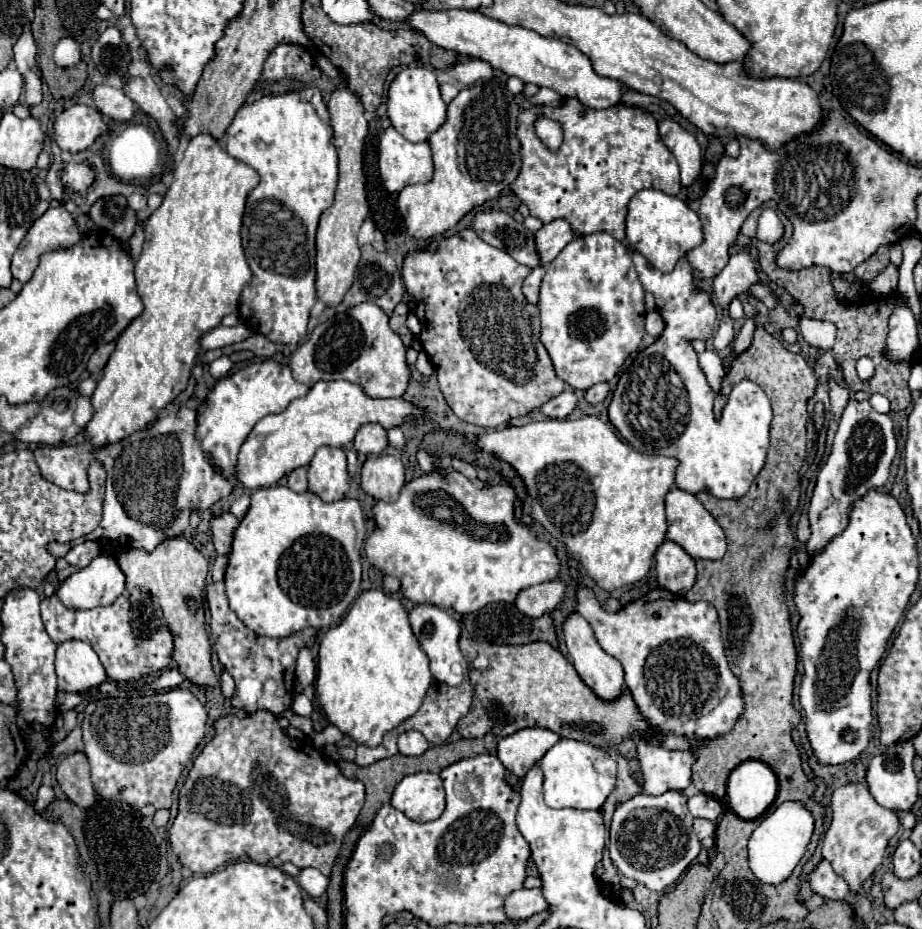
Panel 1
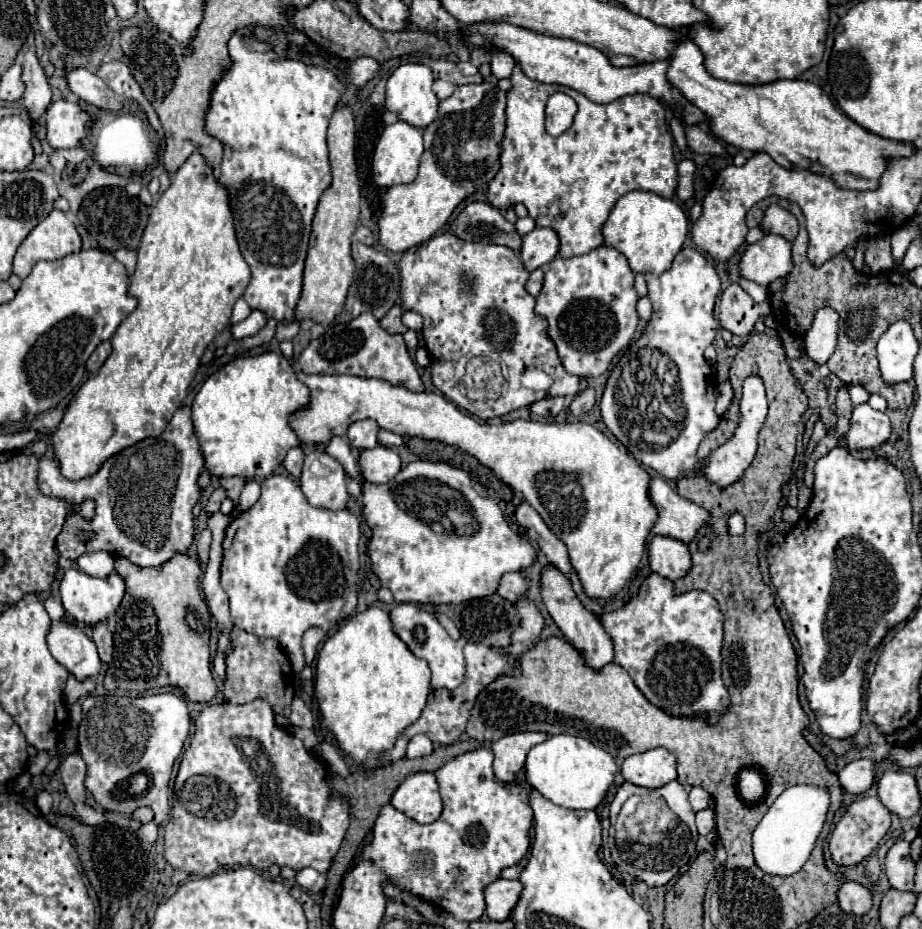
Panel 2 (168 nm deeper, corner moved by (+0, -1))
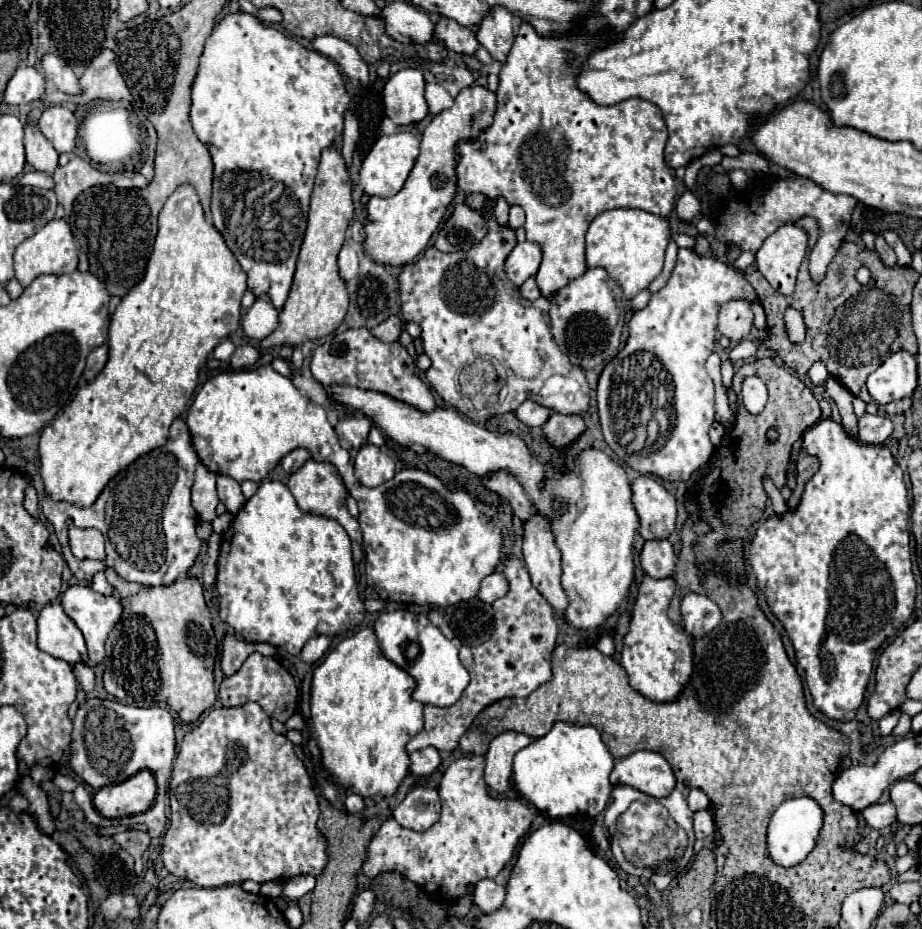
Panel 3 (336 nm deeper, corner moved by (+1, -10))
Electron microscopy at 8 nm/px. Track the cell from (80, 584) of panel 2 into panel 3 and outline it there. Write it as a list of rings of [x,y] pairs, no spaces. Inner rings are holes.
[[[71,585],[61,597],[61,605],[63,605],[65,613],[75,621],[75,625],[81,629],[81,633],[85,637],[87,665],[89,667],[99,665],[105,659],[105,639],[121,619],[121,603],[119,603],[119,599],[115,595],[111,595],[111,597],[99,595],[87,585]]]

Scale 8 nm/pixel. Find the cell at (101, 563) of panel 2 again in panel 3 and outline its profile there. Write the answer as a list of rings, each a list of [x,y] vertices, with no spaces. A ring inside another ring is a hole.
[[[97,573],[97,575],[93,577],[93,581],[91,581],[91,589],[97,591],[97,593],[101,593],[101,595],[113,595],[113,591],[115,591],[115,589],[109,585],[109,581],[105,579],[103,573]]]

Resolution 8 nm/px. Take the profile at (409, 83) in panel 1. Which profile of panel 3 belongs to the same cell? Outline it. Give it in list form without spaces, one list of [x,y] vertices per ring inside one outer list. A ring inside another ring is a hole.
[[[401,69],[391,75],[383,87],[383,105],[395,125],[419,123],[427,117],[429,107],[423,97],[425,79],[419,69]]]

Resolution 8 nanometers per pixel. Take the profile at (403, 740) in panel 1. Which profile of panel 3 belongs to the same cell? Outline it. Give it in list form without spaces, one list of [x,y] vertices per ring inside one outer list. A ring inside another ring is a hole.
[[[427,747],[427,749],[419,749],[411,753],[411,773],[413,775],[431,775],[437,771],[439,765],[441,765],[441,757],[435,747]]]

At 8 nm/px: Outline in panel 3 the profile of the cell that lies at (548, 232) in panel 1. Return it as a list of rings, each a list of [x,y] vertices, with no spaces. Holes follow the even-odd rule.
[[[523,241],[517,243],[515,249],[509,253],[509,257],[505,259],[505,273],[507,279],[521,287],[529,277],[535,275],[535,271],[539,269],[541,263],[541,247],[537,243],[531,241]]]

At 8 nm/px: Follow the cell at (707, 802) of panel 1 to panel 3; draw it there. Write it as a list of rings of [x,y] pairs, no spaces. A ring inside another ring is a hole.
[[[691,789],[687,795],[687,803],[689,803],[691,811],[701,811],[701,809],[709,807],[709,797],[701,789]]]

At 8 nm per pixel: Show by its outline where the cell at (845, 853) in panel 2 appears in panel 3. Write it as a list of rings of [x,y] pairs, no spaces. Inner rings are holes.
[[[891,801],[875,803],[875,805],[867,807],[867,809],[863,809],[863,817],[865,817],[869,827],[885,829],[897,819],[897,811],[895,811],[895,805]]]

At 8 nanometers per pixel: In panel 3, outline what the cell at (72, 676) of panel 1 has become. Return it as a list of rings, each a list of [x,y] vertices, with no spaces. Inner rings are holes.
[[[59,601],[45,605],[37,615],[37,647],[69,665],[87,661],[83,633],[65,615]]]

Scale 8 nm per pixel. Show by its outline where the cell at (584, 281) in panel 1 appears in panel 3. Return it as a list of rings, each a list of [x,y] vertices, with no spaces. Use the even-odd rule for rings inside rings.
[[[587,269],[579,279],[555,293],[551,299],[551,333],[559,349],[581,369],[593,369],[607,363],[619,351],[621,319],[619,309],[625,307],[621,287],[607,275],[605,269]]]

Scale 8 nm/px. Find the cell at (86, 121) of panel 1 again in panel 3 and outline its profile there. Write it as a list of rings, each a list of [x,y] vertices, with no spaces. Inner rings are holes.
[[[55,105],[55,107],[45,109],[39,123],[37,123],[37,127],[53,143],[53,147],[59,153],[67,153],[67,151],[75,149],[77,119],[67,107]]]

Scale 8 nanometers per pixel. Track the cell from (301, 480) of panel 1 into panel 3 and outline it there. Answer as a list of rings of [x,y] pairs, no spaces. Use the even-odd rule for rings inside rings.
[[[293,449],[291,453],[287,453],[283,459],[281,459],[281,465],[283,465],[283,469],[287,471],[287,473],[295,473],[307,459],[309,459],[311,455],[309,455],[309,451],[307,449]]]

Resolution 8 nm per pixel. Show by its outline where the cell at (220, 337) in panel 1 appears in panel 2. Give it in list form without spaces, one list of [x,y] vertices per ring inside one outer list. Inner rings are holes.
[[[254,310],[244,322],[234,324],[234,326],[230,328],[230,334],[232,334],[232,338],[242,340],[242,338],[248,338],[248,336],[254,336],[264,324],[266,324],[266,316],[260,314],[258,310]]]

